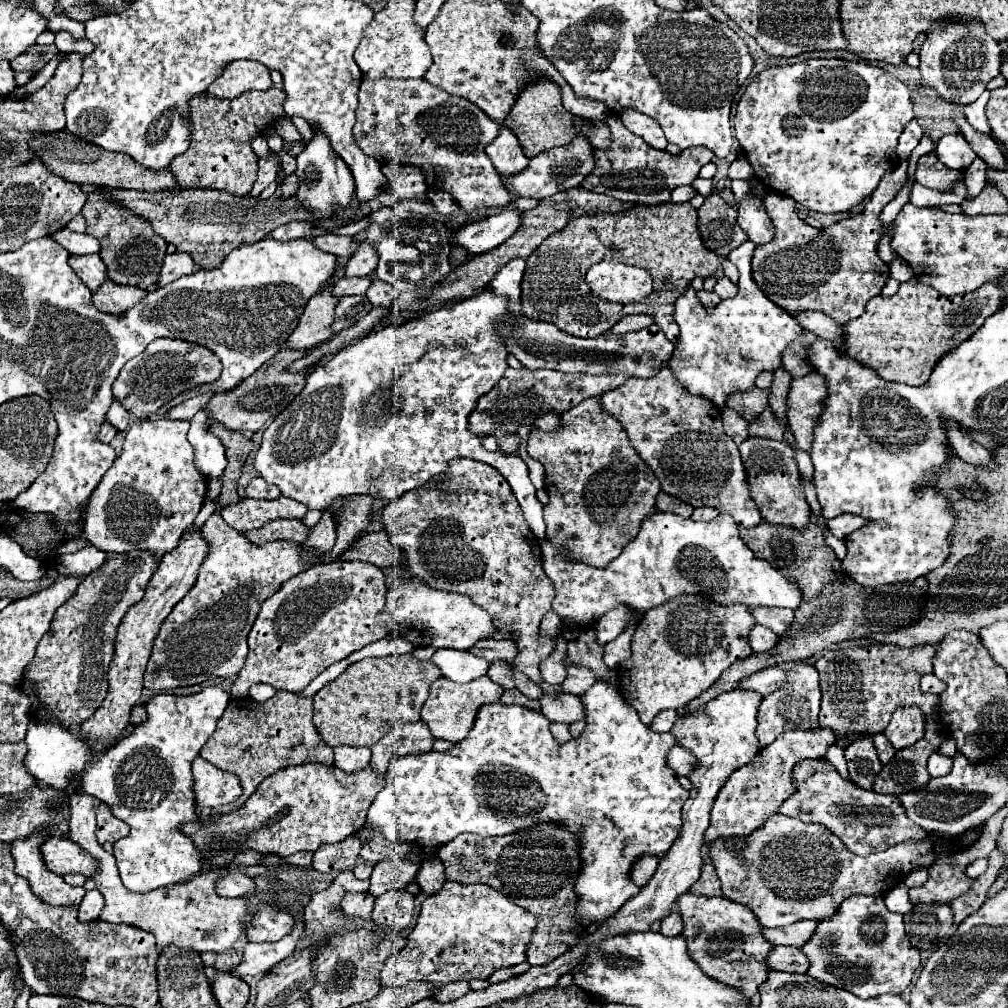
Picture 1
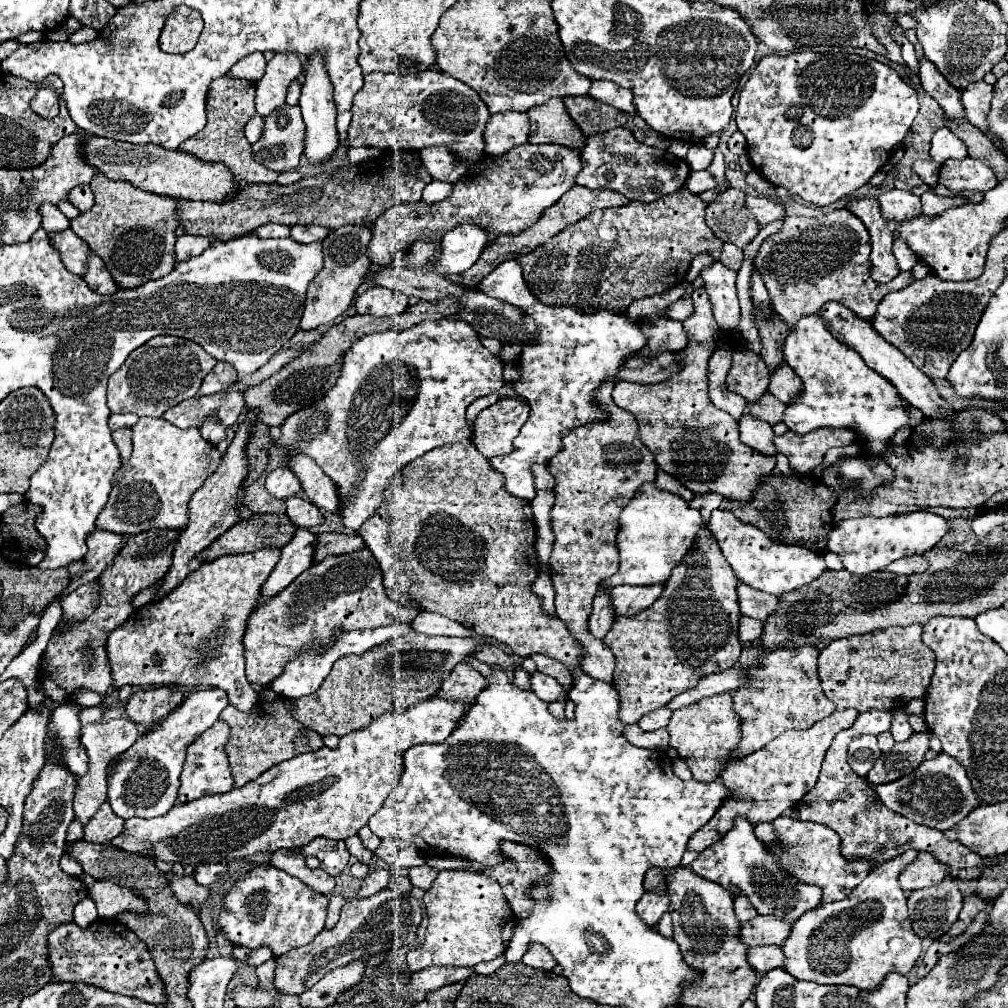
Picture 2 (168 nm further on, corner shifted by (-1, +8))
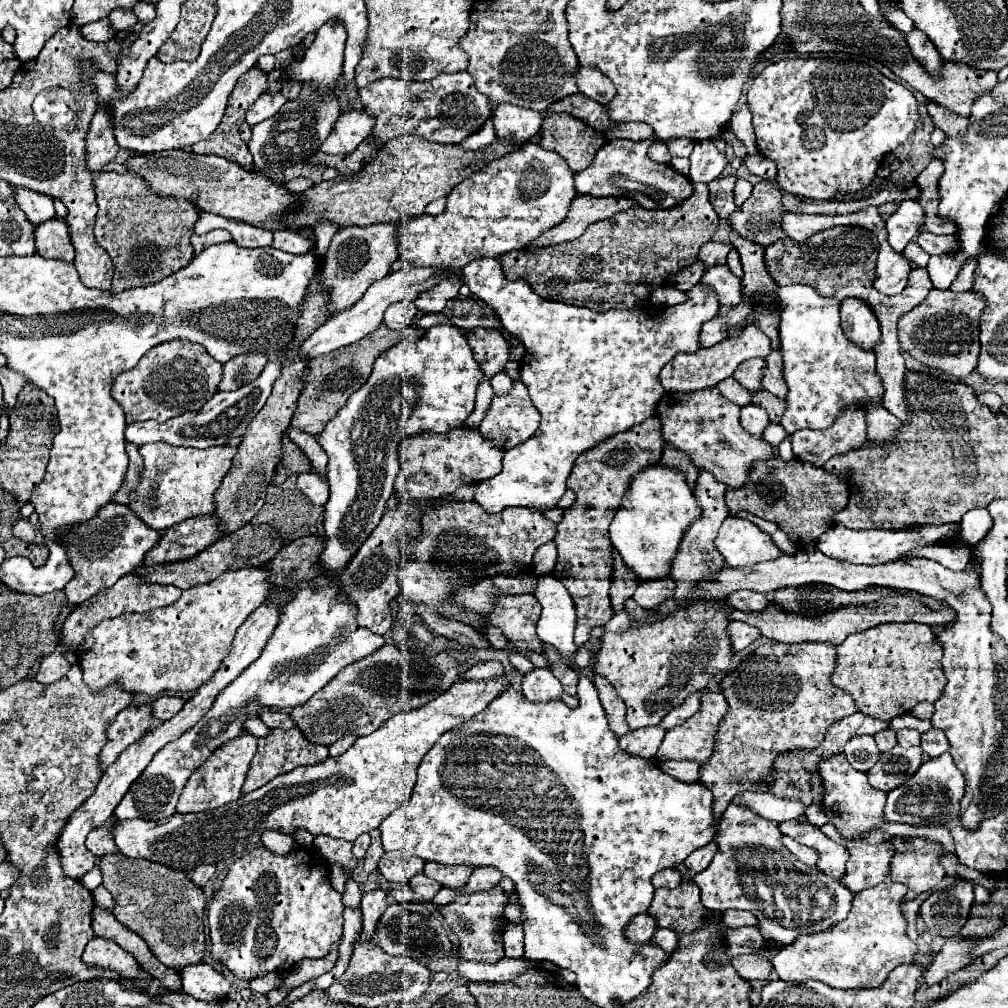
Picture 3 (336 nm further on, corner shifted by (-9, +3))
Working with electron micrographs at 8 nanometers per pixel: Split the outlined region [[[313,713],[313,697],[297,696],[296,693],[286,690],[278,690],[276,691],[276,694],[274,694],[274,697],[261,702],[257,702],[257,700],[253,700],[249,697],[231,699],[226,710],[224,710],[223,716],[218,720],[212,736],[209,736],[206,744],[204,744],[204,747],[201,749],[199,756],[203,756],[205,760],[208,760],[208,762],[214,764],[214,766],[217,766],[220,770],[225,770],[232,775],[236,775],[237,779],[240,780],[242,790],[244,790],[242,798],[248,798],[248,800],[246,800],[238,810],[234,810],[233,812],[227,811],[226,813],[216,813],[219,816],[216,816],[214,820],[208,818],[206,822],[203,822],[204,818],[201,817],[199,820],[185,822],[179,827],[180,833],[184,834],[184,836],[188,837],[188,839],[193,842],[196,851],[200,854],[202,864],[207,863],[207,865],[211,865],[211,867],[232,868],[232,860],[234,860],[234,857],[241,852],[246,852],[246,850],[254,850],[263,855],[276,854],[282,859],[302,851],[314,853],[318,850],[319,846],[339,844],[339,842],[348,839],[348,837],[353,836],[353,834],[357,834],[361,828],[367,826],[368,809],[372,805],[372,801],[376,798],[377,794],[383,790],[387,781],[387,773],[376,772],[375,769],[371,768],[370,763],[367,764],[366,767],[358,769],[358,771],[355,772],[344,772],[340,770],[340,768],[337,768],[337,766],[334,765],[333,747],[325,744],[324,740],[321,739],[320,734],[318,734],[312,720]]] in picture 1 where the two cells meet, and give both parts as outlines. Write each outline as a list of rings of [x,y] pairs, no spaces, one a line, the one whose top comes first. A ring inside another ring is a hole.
[[[278,690],[274,697],[261,702],[249,697],[231,699],[223,716],[218,720],[212,736],[209,736],[201,749],[199,756],[203,756],[205,760],[220,770],[236,775],[237,779],[240,780],[242,790],[244,790],[242,798],[249,798],[256,791],[260,782],[280,769],[309,762],[334,765],[333,747],[325,744],[318,734],[312,720],[313,713],[313,697],[297,696],[296,693],[286,690]]]
[[[309,762],[296,766],[289,766],[265,778],[248,800],[233,812],[218,812],[214,820],[204,818],[185,822],[179,827],[180,833],[193,842],[200,854],[201,863],[211,867],[232,868],[234,857],[246,850],[254,850],[261,854],[276,854],[282,859],[298,852],[316,852],[319,846],[339,844],[344,839],[357,834],[361,828],[367,826],[367,812],[377,794],[383,790],[387,781],[387,773],[376,772],[370,763],[355,772],[344,772],[336,765]]]

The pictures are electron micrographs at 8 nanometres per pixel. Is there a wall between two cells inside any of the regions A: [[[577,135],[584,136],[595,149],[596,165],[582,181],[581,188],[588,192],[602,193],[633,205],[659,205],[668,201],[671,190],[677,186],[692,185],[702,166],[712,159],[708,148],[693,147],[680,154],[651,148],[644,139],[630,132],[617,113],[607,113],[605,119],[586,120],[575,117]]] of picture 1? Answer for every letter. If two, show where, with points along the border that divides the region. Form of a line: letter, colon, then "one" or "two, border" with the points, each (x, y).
A: two, border (605, 119), (605, 123), (609, 128), (610, 142), (607, 148), (595, 149)

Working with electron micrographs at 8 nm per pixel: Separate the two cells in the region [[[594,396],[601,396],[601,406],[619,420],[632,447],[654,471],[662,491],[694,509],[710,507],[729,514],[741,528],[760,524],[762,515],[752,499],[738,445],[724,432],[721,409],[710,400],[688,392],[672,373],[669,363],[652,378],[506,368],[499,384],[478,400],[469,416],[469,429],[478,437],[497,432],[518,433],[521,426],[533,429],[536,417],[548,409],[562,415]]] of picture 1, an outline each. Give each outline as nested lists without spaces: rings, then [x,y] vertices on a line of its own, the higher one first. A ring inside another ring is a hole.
[[[665,363],[660,372],[652,378],[629,377],[629,380],[614,390],[601,395],[601,406],[611,412],[635,447],[640,458],[654,471],[662,491],[685,502],[694,509],[710,507],[721,514],[732,516],[741,528],[753,528],[760,524],[762,515],[752,494],[738,445],[724,432],[721,420],[721,409],[702,396],[688,392],[672,373],[671,365]]]
[[[506,368],[499,384],[492,388],[488,395],[480,397],[475,411],[469,416],[469,429],[476,435],[493,435],[493,433],[518,433],[518,428],[527,426],[533,429],[536,417],[544,415],[548,409],[558,412],[562,415],[569,409],[574,408],[577,404],[581,404],[588,398],[604,395],[605,392],[614,390],[620,387],[629,380],[629,377],[624,374],[600,374],[590,375],[583,373],[562,373],[555,370],[514,370],[514,368]]]

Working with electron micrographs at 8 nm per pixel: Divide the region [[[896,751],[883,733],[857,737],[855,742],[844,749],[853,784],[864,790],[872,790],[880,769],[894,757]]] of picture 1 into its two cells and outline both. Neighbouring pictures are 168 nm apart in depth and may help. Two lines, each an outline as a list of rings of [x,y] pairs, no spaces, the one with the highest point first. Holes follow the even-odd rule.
[[[883,733],[874,734],[871,738],[876,747],[878,759],[881,760],[882,765],[887,764],[894,757],[894,754],[896,754],[896,748],[887,740]]]
[[[857,737],[844,749],[848,772],[853,784],[864,790],[872,790],[882,762],[871,737]]]

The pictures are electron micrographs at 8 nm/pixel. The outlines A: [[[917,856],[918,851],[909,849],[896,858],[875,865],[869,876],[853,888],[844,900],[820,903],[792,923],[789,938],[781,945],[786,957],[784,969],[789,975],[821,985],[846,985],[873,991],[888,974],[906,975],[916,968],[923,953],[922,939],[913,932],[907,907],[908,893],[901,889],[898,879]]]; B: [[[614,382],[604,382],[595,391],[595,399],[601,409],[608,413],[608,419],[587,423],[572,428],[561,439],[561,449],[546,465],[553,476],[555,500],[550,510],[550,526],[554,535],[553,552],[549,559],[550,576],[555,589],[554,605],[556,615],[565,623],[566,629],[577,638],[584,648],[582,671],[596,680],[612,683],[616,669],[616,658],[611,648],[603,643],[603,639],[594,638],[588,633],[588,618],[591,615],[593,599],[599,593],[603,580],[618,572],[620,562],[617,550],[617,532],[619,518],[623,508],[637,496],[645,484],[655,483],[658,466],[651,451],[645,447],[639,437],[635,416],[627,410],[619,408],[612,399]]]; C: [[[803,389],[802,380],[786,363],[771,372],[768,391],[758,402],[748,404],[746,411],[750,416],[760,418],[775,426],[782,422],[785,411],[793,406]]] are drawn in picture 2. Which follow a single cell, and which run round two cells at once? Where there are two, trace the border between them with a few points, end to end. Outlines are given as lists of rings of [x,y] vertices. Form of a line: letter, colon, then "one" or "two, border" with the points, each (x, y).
A: one
B: one
C: two, border (767, 391), (770, 391), (788, 406)

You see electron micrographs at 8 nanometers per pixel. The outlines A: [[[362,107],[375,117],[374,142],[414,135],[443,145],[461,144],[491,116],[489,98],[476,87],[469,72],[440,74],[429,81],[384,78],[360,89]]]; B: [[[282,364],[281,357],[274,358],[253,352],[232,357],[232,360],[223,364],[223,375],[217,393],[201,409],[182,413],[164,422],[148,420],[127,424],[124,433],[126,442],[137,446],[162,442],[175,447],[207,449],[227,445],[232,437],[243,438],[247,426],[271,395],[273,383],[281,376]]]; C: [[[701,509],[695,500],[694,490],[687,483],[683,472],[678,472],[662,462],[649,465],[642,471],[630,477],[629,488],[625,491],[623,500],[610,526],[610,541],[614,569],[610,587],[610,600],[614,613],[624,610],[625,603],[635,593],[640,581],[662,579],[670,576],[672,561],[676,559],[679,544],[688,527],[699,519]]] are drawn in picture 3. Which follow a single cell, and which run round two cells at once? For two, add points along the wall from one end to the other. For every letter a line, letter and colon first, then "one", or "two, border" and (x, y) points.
A: one
B: two, border (273, 358), (250, 382), (246, 382), (235, 390), (218, 390)
C: two, border (613, 548), (626, 564), (640, 580)

